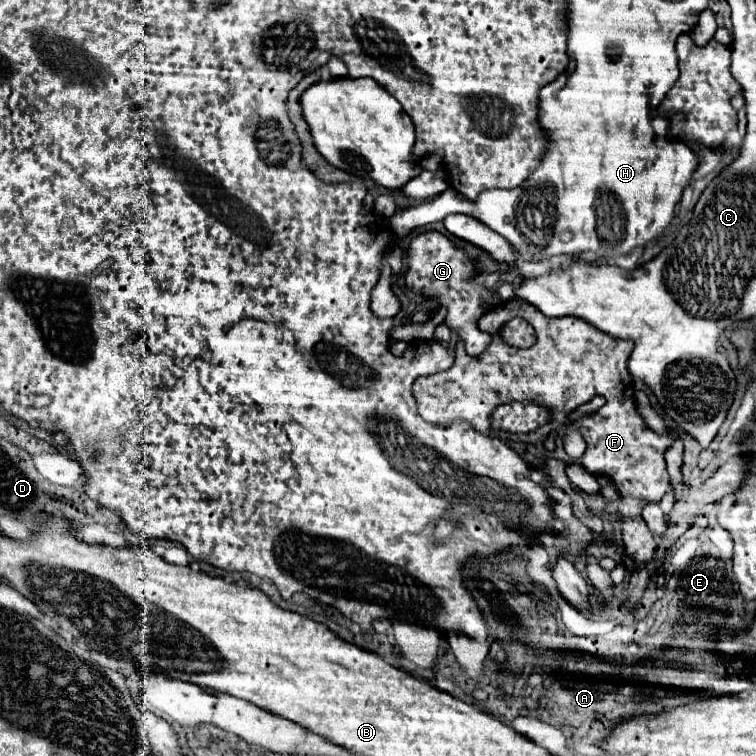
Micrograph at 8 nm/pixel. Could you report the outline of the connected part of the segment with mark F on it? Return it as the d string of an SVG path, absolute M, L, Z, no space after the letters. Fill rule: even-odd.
M513 299L513 301L507 301L507 303L499 303L495 309L489 309L479 319L477 325L479 325L479 329L485 329L493 337L491 345L481 355L469 357L463 351L461 343L459 343L457 349L455 349L455 363L453 363L451 369L415 379L415 383L413 383L413 395L415 395L417 407L419 407L419 413L423 415L423 419L429 421L429 423L439 423L439 425L451 423L455 419L473 423L477 417L489 417L491 411L497 405L505 405L505 403L511 403L511 401L521 401L523 397L545 397L545 405L551 409L553 421L547 423L545 427L539 427L537 431L533 431L529 435L519 435L519 441L525 441L525 443L543 443L543 439L549 437L551 431L555 431L557 433L555 443L559 447L559 457L565 461L565 465L577 463L577 465L585 467L591 475L595 475L595 477L607 477L609 481L613 481L613 485L617 487L617 491L621 495L621 503L619 503L619 509L617 509L619 519L623 523L629 523L629 521L641 523L643 521L643 517L641 517L643 507L647 503L661 501L663 495L669 491L671 483L669 483L669 475L667 475L667 469L665 469L663 453L677 439L677 435L675 433L671 433L671 435L659 435L659 433L651 431L647 427L647 423L643 421L643 417L637 413L633 379L631 379L629 369L627 369L627 359L629 359L629 355L633 351L633 341L615 339L615 337L599 331L597 327L589 325L587 321L583 321L579 317L557 317L557 319L545 317L541 311L537 311L533 305L529 305L523 299ZM511 317L521 317L529 325L535 327L537 343L533 347L529 347L529 349L513 349L513 347L505 345L505 341L501 339L501 329L503 329L503 325ZM595 395L605 397L607 403L599 411L595 411L595 413L591 413L591 415L587 415L587 417L577 419L577 421L571 423L569 421L569 413L573 413L579 405L591 401ZM569 427L579 429L583 433L585 441L587 441L587 451L579 459L571 459L571 457L567 457L561 451L561 439L563 439L563 433Z

